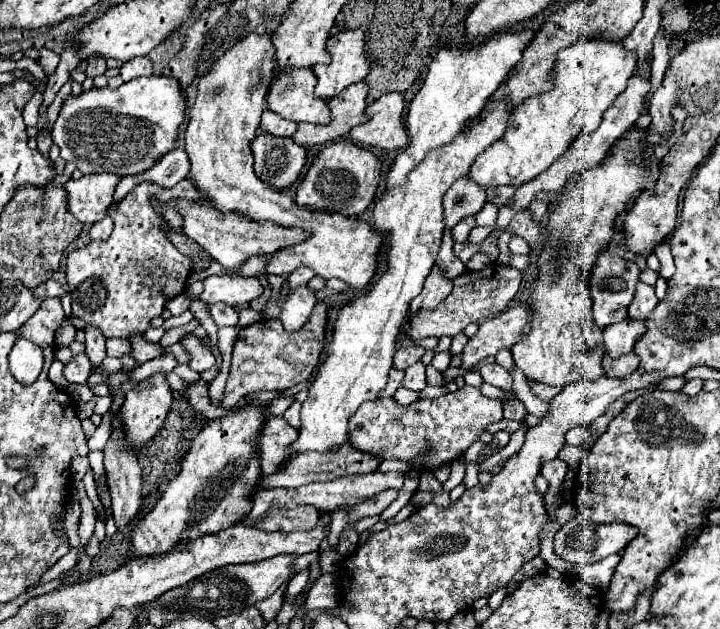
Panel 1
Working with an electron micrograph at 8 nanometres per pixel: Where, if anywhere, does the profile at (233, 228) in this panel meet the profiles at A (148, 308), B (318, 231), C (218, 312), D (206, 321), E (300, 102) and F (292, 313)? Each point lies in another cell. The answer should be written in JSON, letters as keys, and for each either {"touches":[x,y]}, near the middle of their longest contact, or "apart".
{"A":{"touches":[181,211]},"B":{"touches":[260,225]},"C":"apart","D":"apart","E":"apart","F":"apart"}

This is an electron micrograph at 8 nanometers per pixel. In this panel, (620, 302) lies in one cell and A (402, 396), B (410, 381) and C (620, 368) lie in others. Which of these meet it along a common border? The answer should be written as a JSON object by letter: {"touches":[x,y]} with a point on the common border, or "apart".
{"A":"apart","B":"apart","C":"apart"}

